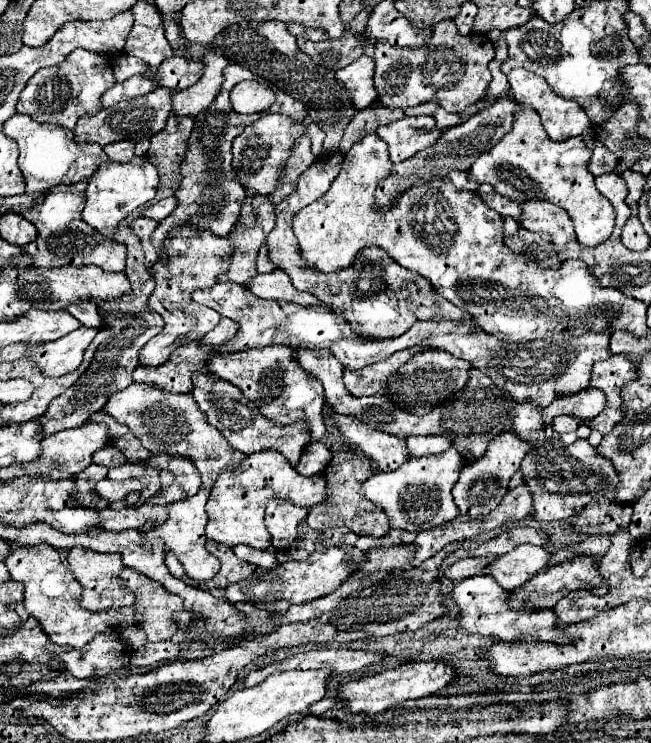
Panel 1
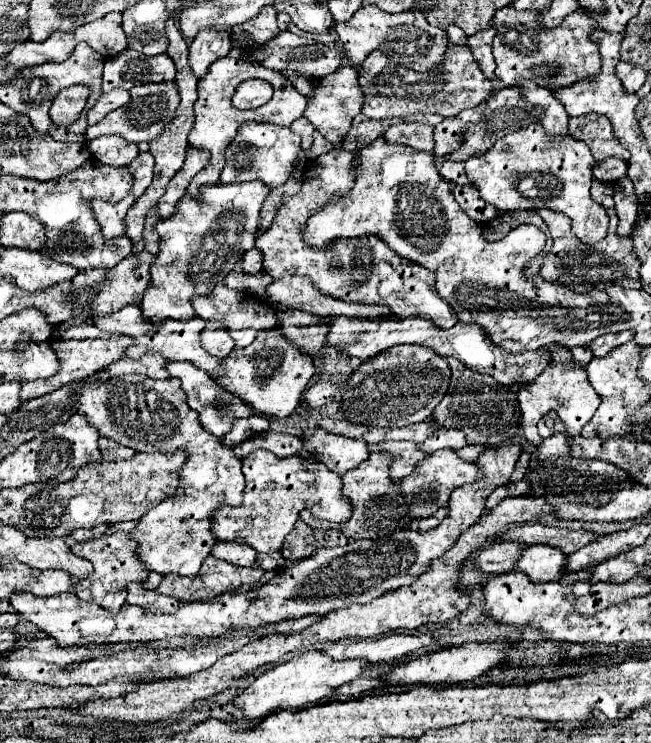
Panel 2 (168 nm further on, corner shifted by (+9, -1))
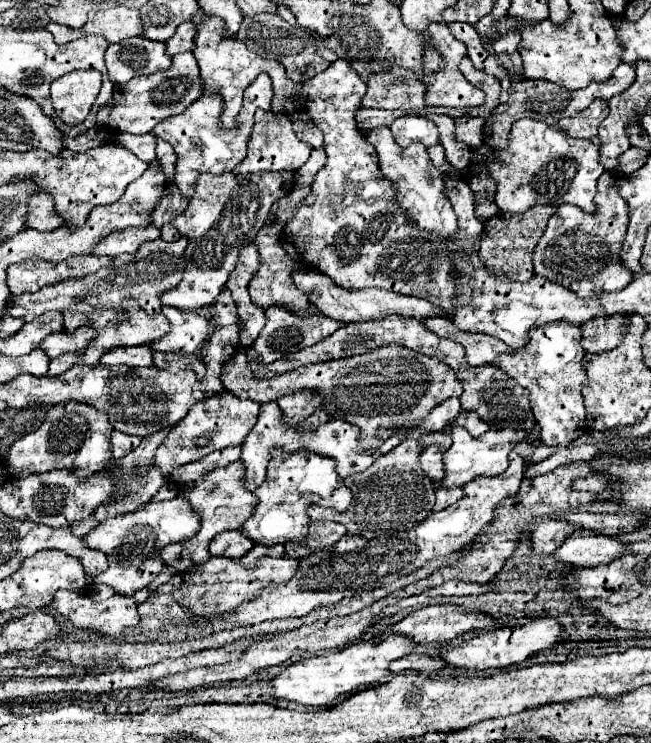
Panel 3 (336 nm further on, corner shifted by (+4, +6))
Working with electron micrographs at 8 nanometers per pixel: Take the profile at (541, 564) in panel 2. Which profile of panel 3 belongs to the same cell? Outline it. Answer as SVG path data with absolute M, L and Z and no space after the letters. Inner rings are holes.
M590 529L574 531L560 549L556 549L556 559L578 565L578 567L598 567L610 563L612 559L630 551L628 543L620 543L610 535L602 535Z

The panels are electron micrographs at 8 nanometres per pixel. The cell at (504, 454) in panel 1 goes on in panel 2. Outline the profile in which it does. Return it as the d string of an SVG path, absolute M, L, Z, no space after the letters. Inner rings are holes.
M505 440L497 446L489 446L479 456L479 460L475 462L485 478L481 478L475 484L459 486L451 492L449 516L437 528L433 528L425 534L415 534L415 532L409 532L409 530L395 530L387 538L349 540L347 546L321 548L313 556L295 562L293 566L285 568L281 574L275 574L257 592L235 594L235 596L223 594L223 596L219 596L211 602L189 602L189 604L183 604L177 614L151 614L151 612L143 612L143 608L135 608L135 606L129 606L129 604L125 604L119 614L113 614L113 612L99 608L97 604L89 604L89 602L79 600L73 592L63 592L63 594L55 594L55 596L47 596L47 598L37 598L37 596L31 596L29 592L17 592L15 596L11 596L11 606L19 614L23 614L29 622L33 622L37 628L41 628L45 634L53 636L59 642L59 646L73 646L73 644L151 642L151 640L161 640L161 638L167 638L167 636L211 638L211 636L221 636L225 630L229 630L233 626L259 626L259 624L267 624L267 622L281 622L281 620L287 620L287 618L301 618L301 616L307 616L307 614L323 616L323 614L331 612L333 608L345 608L345 606L351 606L351 604L365 604L365 602L371 602L373 598L377 598L379 594L385 594L387 590L397 590L401 586L409 586L419 574L423 574L427 570L429 560L443 556L445 550L449 550L451 544L455 544L459 534L463 530L467 530L471 524L475 524L479 520L479 516L485 512L485 502L487 502L489 494L497 486L503 486L503 484L509 482L509 476L511 476L515 462L517 462L521 452L523 452L523 446L515 440Z

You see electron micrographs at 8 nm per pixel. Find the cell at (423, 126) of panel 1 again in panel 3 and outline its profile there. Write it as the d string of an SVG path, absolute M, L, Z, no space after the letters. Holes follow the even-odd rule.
M402 115L394 119L390 129L400 147L408 147L410 143L416 143L416 141L430 147L440 141L434 121L420 115Z

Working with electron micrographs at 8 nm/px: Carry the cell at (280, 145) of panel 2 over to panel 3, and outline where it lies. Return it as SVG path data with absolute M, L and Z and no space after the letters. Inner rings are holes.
M256 111L254 115L254 129L248 141L248 155L246 159L234 169L234 173L268 173L268 171L296 171L300 169L308 157L312 147L302 143L296 133L292 131L292 123L288 115L282 113L266 113L266 111Z

